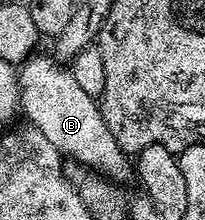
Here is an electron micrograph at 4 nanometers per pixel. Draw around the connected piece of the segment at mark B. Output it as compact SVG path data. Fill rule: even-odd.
M39 55L28 56L17 72L22 115L31 119L28 120L30 127L41 130L41 134L57 146L60 156L84 164L108 180L123 182L127 175L132 175L133 164L128 153L117 146L117 138L109 134L96 97L85 94L70 67L64 66L54 55Z

